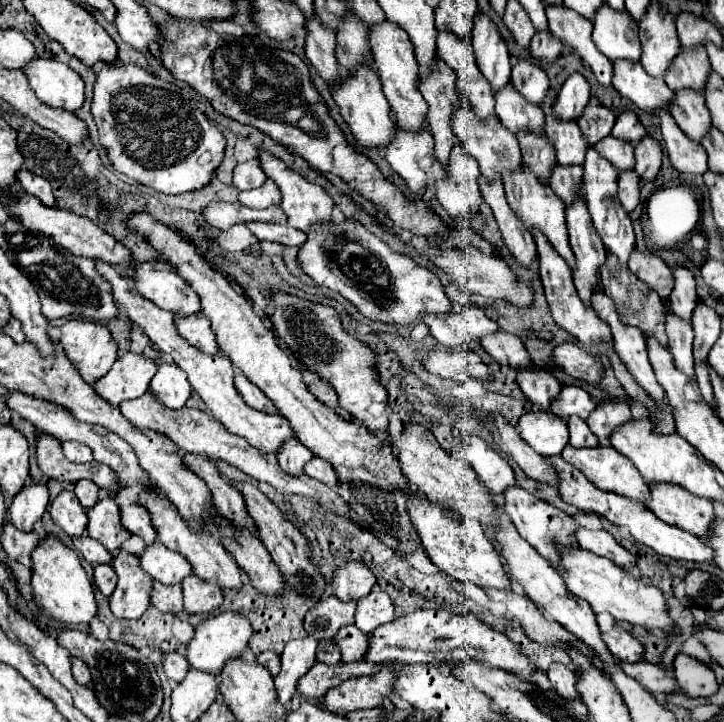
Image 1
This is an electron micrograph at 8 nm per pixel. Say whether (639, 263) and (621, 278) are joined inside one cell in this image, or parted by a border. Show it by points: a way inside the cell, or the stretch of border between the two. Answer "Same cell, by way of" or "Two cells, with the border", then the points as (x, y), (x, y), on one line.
Two cells, with the border (627, 265), (629, 271), (634, 276), (637, 276), (641, 283), (647, 284), (648, 288), (657, 292), (657, 295), (664, 301)

